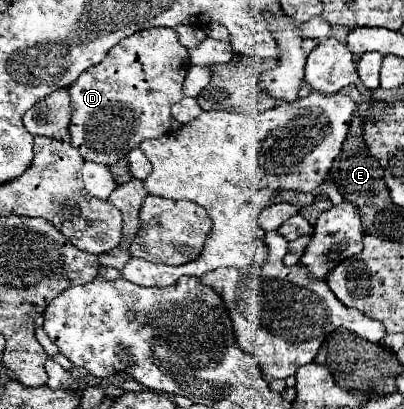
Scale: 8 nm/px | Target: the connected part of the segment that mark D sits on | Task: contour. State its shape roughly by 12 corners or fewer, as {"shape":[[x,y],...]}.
{"shape":[[152,27],[70,85],[70,143],[112,165],[168,133],[190,59]]}

